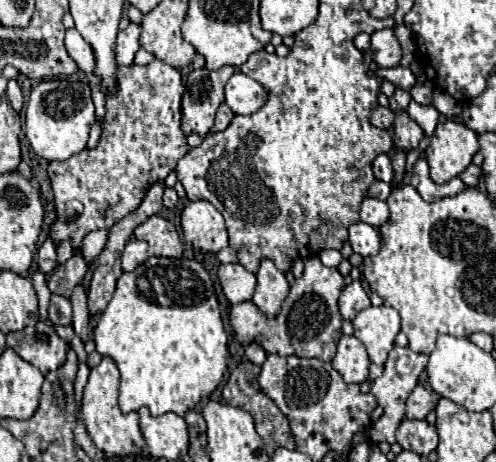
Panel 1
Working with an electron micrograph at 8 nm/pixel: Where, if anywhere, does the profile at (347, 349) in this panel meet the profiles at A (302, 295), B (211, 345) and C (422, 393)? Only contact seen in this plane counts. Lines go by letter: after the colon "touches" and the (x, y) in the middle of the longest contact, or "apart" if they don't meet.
A: touches (336, 348)
B: apart
C: apart

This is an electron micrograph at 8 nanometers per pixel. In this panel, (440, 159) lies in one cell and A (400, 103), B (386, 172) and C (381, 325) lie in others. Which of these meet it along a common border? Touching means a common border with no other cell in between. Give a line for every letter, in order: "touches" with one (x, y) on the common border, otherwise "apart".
A: apart
B: apart
C: apart

